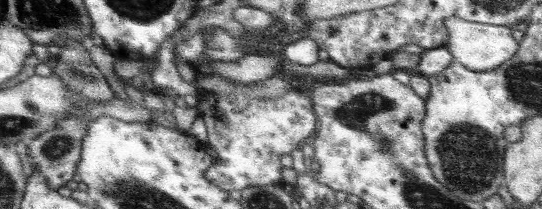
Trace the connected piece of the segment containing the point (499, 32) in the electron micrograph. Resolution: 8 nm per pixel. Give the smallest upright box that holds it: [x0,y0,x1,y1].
[444,17,519,71]

